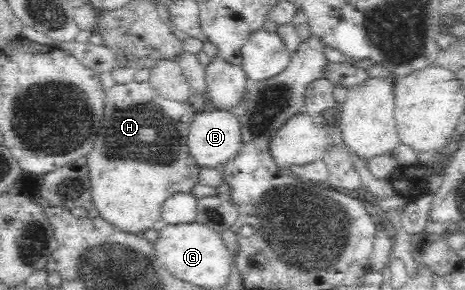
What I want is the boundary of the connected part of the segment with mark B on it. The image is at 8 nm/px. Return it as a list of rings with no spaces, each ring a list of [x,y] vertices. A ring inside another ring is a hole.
[[[197,112],[186,138],[187,151],[200,167],[222,169],[240,150],[240,121],[230,112]]]

